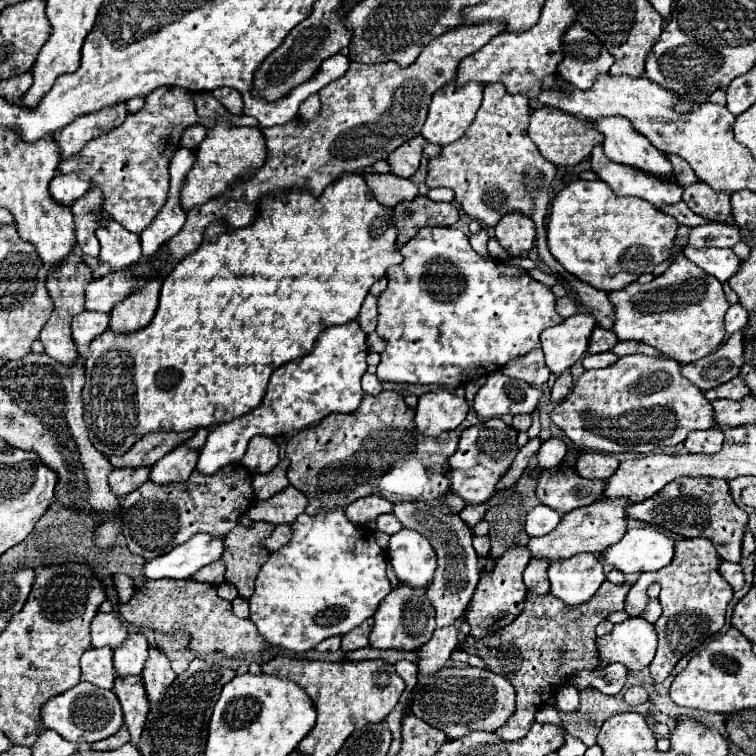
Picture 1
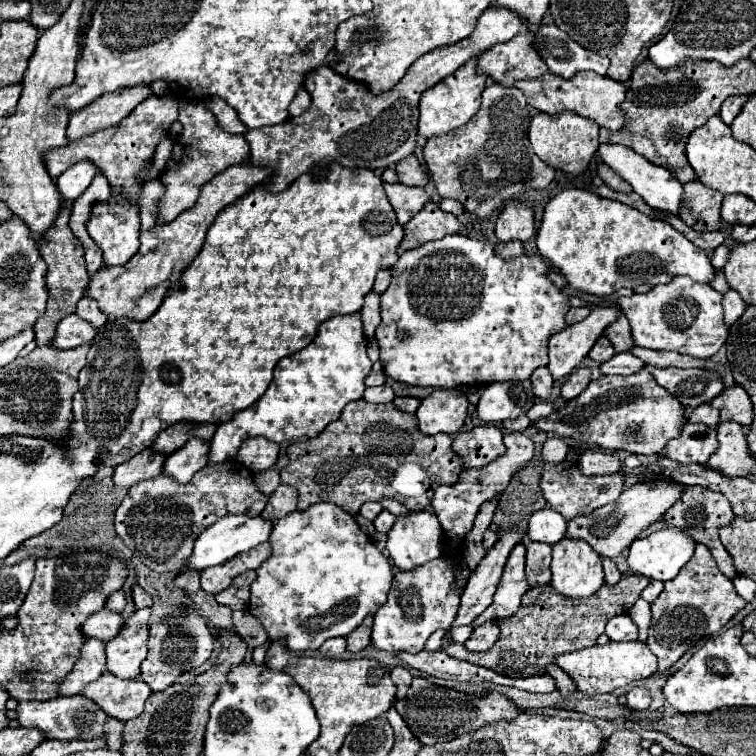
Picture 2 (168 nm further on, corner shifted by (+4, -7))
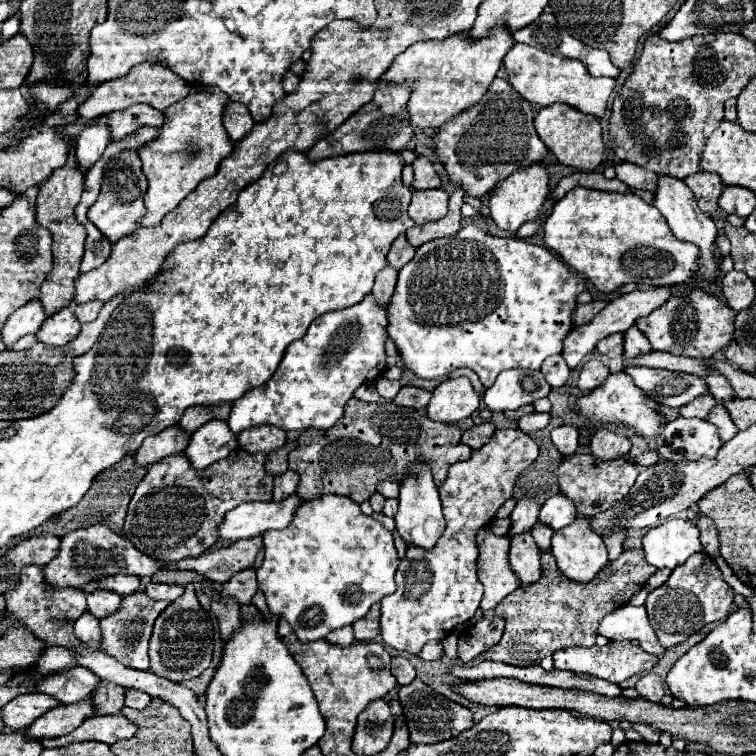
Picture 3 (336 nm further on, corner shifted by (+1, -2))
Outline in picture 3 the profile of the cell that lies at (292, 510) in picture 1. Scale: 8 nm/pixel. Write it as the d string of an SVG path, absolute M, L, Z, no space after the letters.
M286 470L274 478L274 500L286 500L286 496L294 494L298 486L298 474L294 470Z

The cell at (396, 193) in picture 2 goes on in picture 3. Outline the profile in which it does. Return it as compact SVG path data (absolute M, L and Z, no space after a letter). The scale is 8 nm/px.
M438 188L438 190L426 190L426 192L412 192L412 204L408 208L410 218L416 224L426 224L426 222L436 222L448 212L448 192Z

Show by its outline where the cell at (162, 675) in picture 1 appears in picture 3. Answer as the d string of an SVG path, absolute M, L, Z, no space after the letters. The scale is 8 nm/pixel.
M194 584L186 586L186 592L176 598L156 620L150 640L150 670L172 682L184 682L200 676L212 662L214 628L208 612L200 606Z

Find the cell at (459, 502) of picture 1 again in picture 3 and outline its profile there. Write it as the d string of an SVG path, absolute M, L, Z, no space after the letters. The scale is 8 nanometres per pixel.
M506 428L496 430L488 444L484 444L480 450L474 450L472 456L464 462L456 462L450 470L446 480L440 486L440 496L444 504L444 520L446 530L438 538L436 546L432 550L414 548L414 544L408 544L406 556L400 560L400 566L396 570L396 590L390 596L382 598L382 616L380 616L380 634L382 640L400 650L418 654L422 646L430 640L444 640L458 624L464 624L470 620L482 600L482 584L476 576L476 560L478 560L478 546L476 546L476 532L490 524L498 512L498 508L512 498L512 488L516 478L538 458L538 444L522 430Z

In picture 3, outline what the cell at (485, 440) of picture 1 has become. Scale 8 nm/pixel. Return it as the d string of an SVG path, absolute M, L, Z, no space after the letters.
M490 422L472 426L470 430L466 430L466 432L462 434L462 444L470 446L472 450L478 450L478 448L482 448L482 446L492 438L494 430L496 430L496 428L494 428L494 424L490 424Z

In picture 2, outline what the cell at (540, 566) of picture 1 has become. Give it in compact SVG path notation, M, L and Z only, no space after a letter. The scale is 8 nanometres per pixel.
M527 543L527 567L525 577L529 587L545 585L551 581L551 545L547 543Z

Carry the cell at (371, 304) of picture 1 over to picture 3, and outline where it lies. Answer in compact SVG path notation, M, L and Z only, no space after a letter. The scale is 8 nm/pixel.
M386 266L384 270L380 270L380 274L376 276L376 282L374 282L374 288L372 288L372 294L378 300L378 304L386 306L390 302L390 298L394 294L396 278L398 278L398 270L396 268Z

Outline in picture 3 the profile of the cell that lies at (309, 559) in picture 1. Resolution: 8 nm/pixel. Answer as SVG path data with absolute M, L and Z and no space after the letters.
M326 494L316 500L304 502L294 520L284 530L270 530L264 534L264 562L256 570L258 584L266 594L270 612L284 616L302 642L324 638L328 632L354 624L360 620L374 602L396 590L394 572L398 568L398 554L392 534L372 516L362 514L360 506L348 496Z

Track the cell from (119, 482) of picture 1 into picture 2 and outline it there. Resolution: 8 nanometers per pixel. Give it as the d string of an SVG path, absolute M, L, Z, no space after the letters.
M145 449L141 453L137 453L135 457L131 457L127 463L115 467L113 483L115 483L115 487L131 489L139 481L147 481L147 479L153 479L155 475L159 475L163 463L165 463L165 455Z

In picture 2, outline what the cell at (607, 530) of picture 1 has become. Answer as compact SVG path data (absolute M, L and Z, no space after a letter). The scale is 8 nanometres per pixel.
M657 481L657 483L653 483L653 485L649 485L649 483L633 483L633 485L629 485L629 487L619 495L619 499L617 499L615 503L605 505L603 509L595 509L595 513L591 513L591 515L579 515L579 517L571 519L571 521L567 523L567 537L587 541L601 557L611 557L611 559L617 557L619 553L623 553L623 551L631 545L633 539L639 537L639 533L641 533L643 529L647 529L651 523L655 523L655 521L681 497L681 485L673 485L673 483L675 483L675 481Z

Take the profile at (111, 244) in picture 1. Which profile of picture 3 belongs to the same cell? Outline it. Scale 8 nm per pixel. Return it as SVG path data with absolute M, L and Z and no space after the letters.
M122 150L118 156L110 158L104 168L102 190L98 200L88 208L88 220L110 240L118 242L120 238L132 234L138 228L140 218L146 214L144 194L148 190L146 176L142 172L142 162L138 150Z

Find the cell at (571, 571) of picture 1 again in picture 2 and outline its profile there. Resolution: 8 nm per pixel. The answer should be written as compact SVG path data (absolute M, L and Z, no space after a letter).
M561 539L553 547L551 587L569 599L585 599L599 591L603 581L601 557L587 541Z

